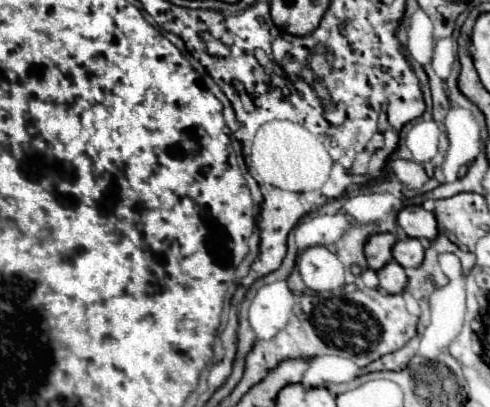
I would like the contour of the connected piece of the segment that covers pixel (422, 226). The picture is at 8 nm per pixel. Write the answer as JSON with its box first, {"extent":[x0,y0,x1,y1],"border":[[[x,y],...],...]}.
{"extent":[398,206,438,240],"border":[[[406,206],[398,214],[400,228],[410,238],[426,238],[436,240],[438,238],[438,222],[434,212],[424,210],[422,206]]]}

